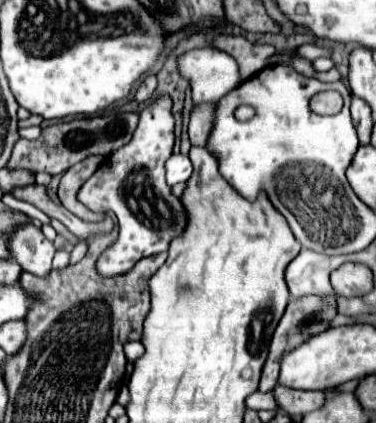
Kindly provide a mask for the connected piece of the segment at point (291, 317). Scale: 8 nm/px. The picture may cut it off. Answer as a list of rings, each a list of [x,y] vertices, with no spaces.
[[[309,294],[309,296],[303,296],[303,298],[291,298],[289,300],[285,314],[283,314],[281,322],[275,328],[275,334],[273,334],[273,340],[271,340],[269,358],[267,358],[265,366],[263,366],[261,384],[259,384],[261,392],[271,392],[277,386],[279,366],[281,366],[281,360],[283,360],[285,354],[289,354],[291,350],[295,350],[297,346],[307,342],[307,338],[317,336],[317,334],[321,334],[323,330],[329,328],[329,322],[337,316],[337,308],[335,306],[337,306],[337,302],[335,302],[333,294],[329,294],[329,296],[313,296],[313,294]]]

